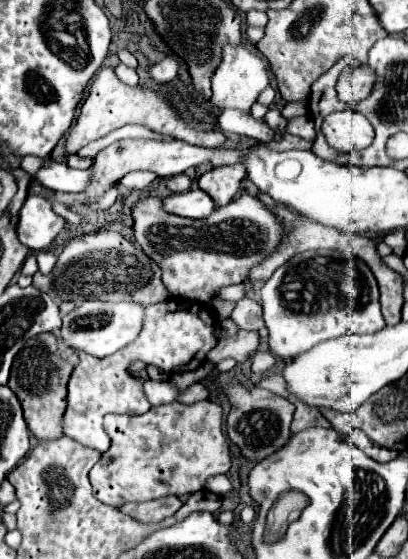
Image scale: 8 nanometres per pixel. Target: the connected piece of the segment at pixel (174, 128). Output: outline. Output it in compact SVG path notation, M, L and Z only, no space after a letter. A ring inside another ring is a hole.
M99 68L93 76L95 80L89 86L89 98L83 102L81 106L81 116L77 118L77 122L69 128L69 136L67 136L67 152L75 154L77 150L81 150L85 144L109 134L111 130L125 126L129 122L133 124L143 124L147 128L165 128L165 132L169 132L169 136L185 140L189 144L197 144L197 146L207 146L207 148L219 148L225 144L225 134L223 132L215 132L215 130L191 130L185 126L185 122L177 116L177 112L171 108L171 104L167 102L167 98L155 90L143 90L143 88L131 88L127 84L123 84L117 76L113 68Z

